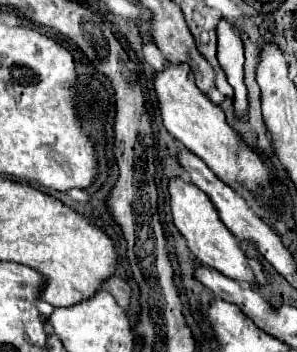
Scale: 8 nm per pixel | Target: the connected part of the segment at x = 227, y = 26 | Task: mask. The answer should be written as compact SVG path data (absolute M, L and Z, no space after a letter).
M221 19L217 27L219 43L217 43L217 59L227 75L229 85L235 89L235 113L239 117L245 115L247 111L247 87L243 83L243 43L235 35L233 25L225 19Z

